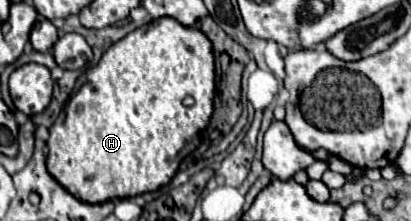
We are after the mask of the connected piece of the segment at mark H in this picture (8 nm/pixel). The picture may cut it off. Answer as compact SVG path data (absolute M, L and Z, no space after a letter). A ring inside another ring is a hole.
M168 16L140 26L112 44L102 54L100 62L78 80L74 94L50 128L50 138L46 142L48 172L74 198L88 204L102 204L112 198L132 198L158 190L172 180L182 158L200 144L200 136L212 116L214 90L214 54L200 30L186 28ZM186 96L194 98L194 106L182 106Z

